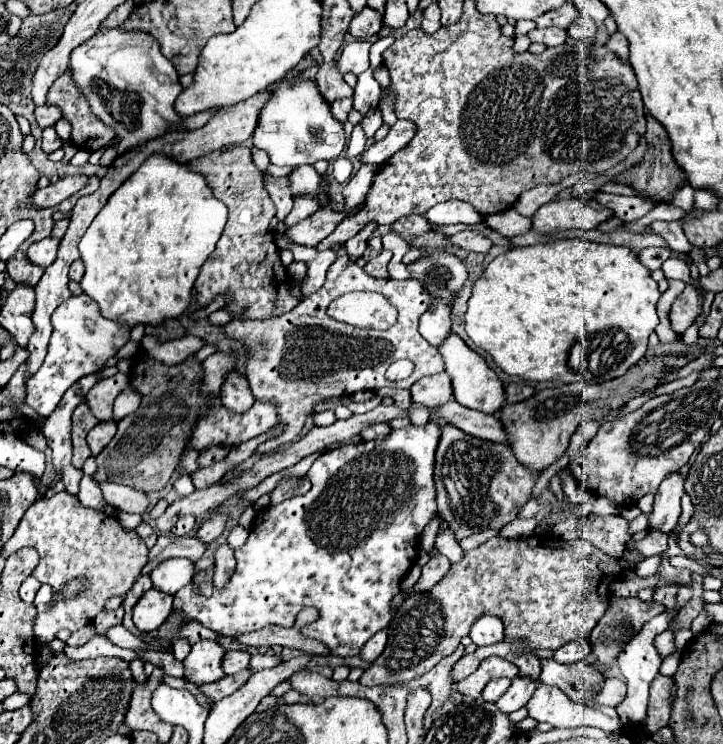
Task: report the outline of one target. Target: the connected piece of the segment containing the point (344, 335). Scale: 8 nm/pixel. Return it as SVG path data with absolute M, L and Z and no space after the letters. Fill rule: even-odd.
M344 245L336 251L336 261L330 265L328 273L326 273L326 281L324 285L312 293L310 297L304 297L298 307L294 307L294 311L274 317L274 319L266 319L266 321L250 321L250 319L232 319L228 325L224 325L224 333L228 337L234 339L242 339L246 341L252 351L250 351L250 359L248 359L248 383L250 389L254 393L254 397L258 401L270 401L278 407L278 423L276 425L284 425L286 429L274 437L268 439L264 443L258 445L258 455L266 455L272 453L276 449L280 449L280 445L288 445L294 439L298 439L302 425L306 421L306 417L312 413L314 403L330 399L330 397L342 397L342 395L352 395L356 391L378 391L386 385L390 385L390 381L384 377L388 365L396 359L410 359L414 363L414 371L408 379L404 381L396 381L394 387L400 389L410 389L410 385L414 385L418 379L426 377L426 375L434 375L434 373L442 373L442 355L436 347L432 347L430 343L426 343L426 339L420 337L418 333L418 321L420 315L426 313L430 307L434 305L434 297L416 281L416 279L406 279L406 281L394 281L394 279L374 279L370 277L358 263L350 263L344 251ZM350 291L376 291L380 295L384 295L396 309L398 309L398 321L394 327L386 329L386 331L374 331L374 329L356 329L350 327L346 323L334 321L332 317L326 315L326 309L330 305L330 301L338 299L344 293Z

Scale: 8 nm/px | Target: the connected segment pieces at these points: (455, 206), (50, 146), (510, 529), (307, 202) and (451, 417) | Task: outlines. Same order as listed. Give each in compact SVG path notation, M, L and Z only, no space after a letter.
M456 199L438 203L438 205L430 207L428 211L424 211L422 215L432 225L451 225L458 223L476 225L476 223L482 223L484 221L484 217L480 213L476 213L470 203L456 201Z
M46 127L44 133L42 133L42 151L44 151L44 153L52 153L52 151L60 149L62 145L64 145L64 143L62 143L62 139L56 135L54 127Z
M534 518L519 519L505 525L499 533L500 537L507 539L522 539L534 534L537 522Z
M294 195L294 207L292 207L292 211L284 223L286 223L286 227L292 227L298 221L310 217L318 209L320 207L318 207L318 203L314 203L314 199L306 199L306 195Z
M448 401L442 407L432 409L432 417L446 419L446 423L452 423L454 427L458 427L464 433L474 435L478 439L508 445L508 435L502 427L502 421L496 415L486 415L486 413L462 407L456 401Z

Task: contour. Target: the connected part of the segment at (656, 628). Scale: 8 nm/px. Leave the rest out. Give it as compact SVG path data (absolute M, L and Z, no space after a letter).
M686 583L678 589L678 595L676 595L676 605L674 605L674 611L666 611L662 615L656 615L654 619L650 619L642 631L638 635L634 635L634 639L630 639L630 643L626 643L626 647L622 647L622 651L618 653L618 659L616 659L616 665L620 669L620 673L626 677L626 685L628 685L628 695L626 699L616 707L620 719L622 719L622 725L624 727L632 727L636 723L640 723L644 717L646 717L646 703L648 703L648 687L652 683L652 679L658 675L660 671L660 665L662 665L662 659L658 655L658 651L654 649L654 637L658 633L662 633L664 629L668 629L670 621L678 615L678 611L692 599L692 583Z

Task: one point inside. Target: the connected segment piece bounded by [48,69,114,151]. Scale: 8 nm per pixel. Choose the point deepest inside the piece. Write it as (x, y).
(88, 131)

